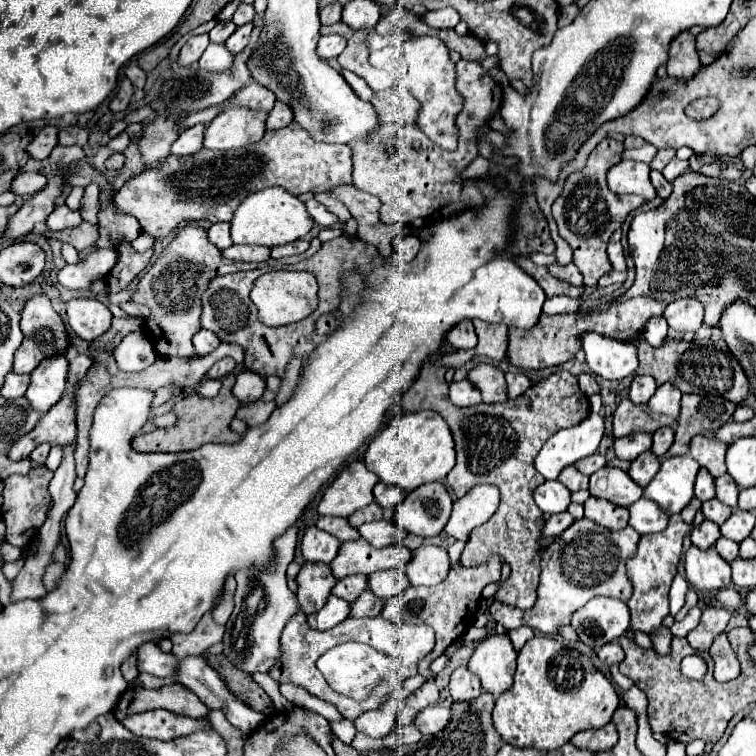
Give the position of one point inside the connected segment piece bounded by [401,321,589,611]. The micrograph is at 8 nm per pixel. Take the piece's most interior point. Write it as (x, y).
(497, 444)

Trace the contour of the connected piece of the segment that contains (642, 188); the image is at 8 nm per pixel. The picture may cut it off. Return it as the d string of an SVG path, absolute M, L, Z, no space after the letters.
M621 161L607 171L607 187L617 195L641 195L655 199L657 193L649 179L649 167L641 161Z

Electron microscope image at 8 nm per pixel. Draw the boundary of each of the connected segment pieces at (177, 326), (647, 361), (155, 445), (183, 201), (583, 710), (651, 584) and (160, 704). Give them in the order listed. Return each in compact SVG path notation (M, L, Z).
M185 225L177 229L173 241L163 249L159 259L149 267L149 271L139 279L137 291L131 295L135 303L147 305L151 309L149 325L145 327L145 337L155 345L155 351L163 357L197 357L191 337L201 329L201 295L207 291L209 281L219 275L257 269L257 263L235 263L221 257L215 245L209 245L207 231L197 225Z
M723 339L715 341L715 349L701 349L697 341L685 343L685 341L665 341L661 347L651 347L647 341L641 341L637 345L639 355L639 367L637 375L651 375L657 385L673 383L681 389L681 393L697 393L697 395L725 395L727 401L733 401L735 405L743 403L749 395L749 381L743 373L743 367L737 363L733 353L729 351L727 343Z
M227 375L227 377L223 377L221 391L213 399L205 399L205 397L199 397L195 393L183 397L181 401L175 403L175 407L179 407L179 419L175 421L175 425L165 427L165 429L157 427L151 433L135 437L131 441L131 447L135 451L141 451L141 453L151 453L151 451L179 453L179 451L193 451L193 449L197 449L205 443L233 443L233 441L239 441L239 435L233 433L231 427L229 427L231 419L235 417L235 411L241 405L237 401L237 397L231 393L233 385L235 385L235 375Z
M291 123L285 129L267 131L265 137L257 145L249 145L249 149L225 153L201 149L189 157L169 155L159 169L145 169L141 175L131 177L123 189L115 193L113 203L123 213L137 217L145 233L161 239L181 221L231 221L239 201L265 187L277 185L293 195L301 195L307 191L323 193L337 185L351 185L351 169L353 161L351 153L345 153L345 145L315 143L305 129Z
M533 637L517 655L513 687L495 701L493 727L513 747L547 753L565 745L579 731L601 729L617 707L619 695L613 683L595 669L587 655L559 645L557 639Z
M675 515L669 519L669 525L665 531L643 535L637 551L631 559L627 559L627 577L633 585L633 597L629 599L631 609L631 629L653 633L663 621L663 617L669 613L669 587L673 577L677 575L679 555L681 555L681 541L691 531L691 525L683 523L681 515Z
M175 683L175 685L163 685L159 689L127 689L117 707L115 707L115 719L123 721L125 717L133 713L143 713L143 711L153 711L153 709L167 709L177 715L187 715L193 719L207 717L209 709L201 699L187 687Z

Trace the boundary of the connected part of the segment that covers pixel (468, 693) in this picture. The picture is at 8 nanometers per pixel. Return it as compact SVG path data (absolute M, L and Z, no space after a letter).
M459 667L451 675L449 691L451 691L453 701L465 703L465 701L473 701L481 695L481 683L477 681L477 677L473 677L473 673L469 673L467 667Z

